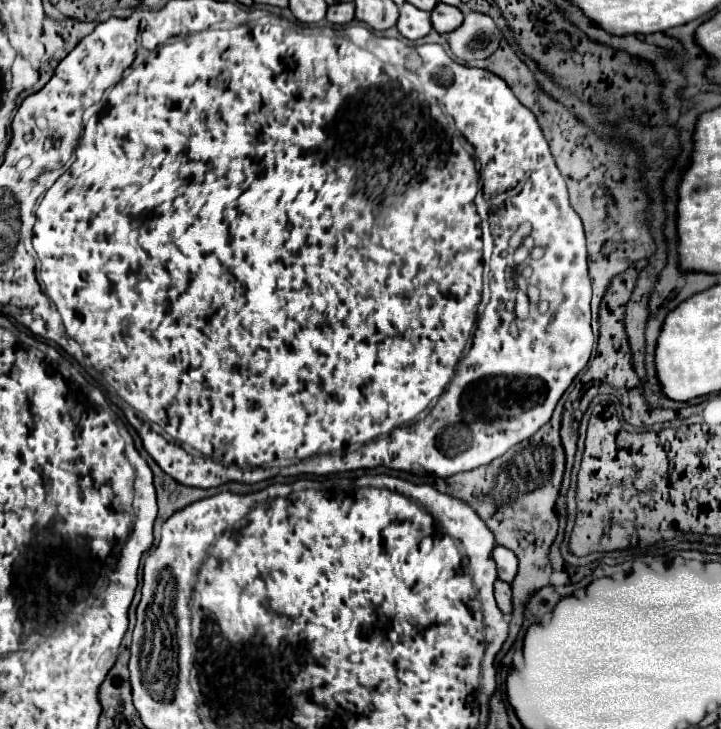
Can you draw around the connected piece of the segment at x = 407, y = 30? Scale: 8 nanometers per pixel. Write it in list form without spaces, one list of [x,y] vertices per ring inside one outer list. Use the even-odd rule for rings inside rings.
[[[405,2],[399,10],[399,20],[397,20],[397,28],[399,32],[409,38],[409,40],[419,40],[423,36],[427,36],[431,32],[431,20],[429,20],[429,12],[419,10],[417,6]]]

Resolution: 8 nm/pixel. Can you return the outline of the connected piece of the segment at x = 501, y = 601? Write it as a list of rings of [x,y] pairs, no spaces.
[[[497,580],[495,582],[495,600],[497,600],[497,606],[503,610],[503,614],[513,614],[513,600],[511,600],[511,586],[503,580]]]

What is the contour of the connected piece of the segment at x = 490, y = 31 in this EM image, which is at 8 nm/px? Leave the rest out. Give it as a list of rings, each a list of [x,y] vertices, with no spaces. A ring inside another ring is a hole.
[[[471,12],[465,16],[465,22],[449,34],[449,44],[453,54],[463,60],[485,60],[489,58],[501,42],[501,30],[491,16],[481,12]]]

